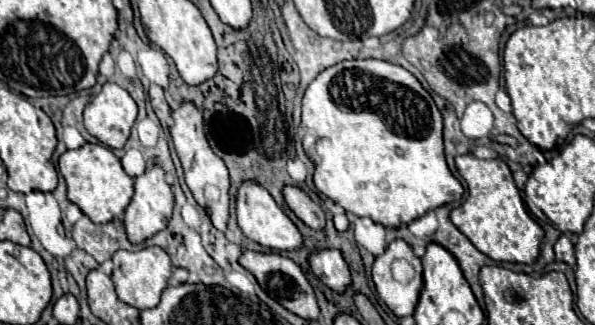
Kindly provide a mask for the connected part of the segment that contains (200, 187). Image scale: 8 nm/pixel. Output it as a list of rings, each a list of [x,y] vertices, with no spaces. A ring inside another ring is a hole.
[[[186,100],[182,102],[176,110],[172,110],[172,120],[174,124],[170,126],[170,136],[174,140],[174,148],[176,154],[180,158],[180,164],[184,168],[184,178],[188,188],[192,190],[196,202],[208,212],[212,224],[218,230],[226,230],[226,222],[228,222],[228,188],[230,188],[230,180],[228,180],[228,172],[226,172],[226,164],[222,164],[222,160],[212,152],[206,134],[204,134],[204,116],[202,116],[202,108],[198,108],[194,102]]]

